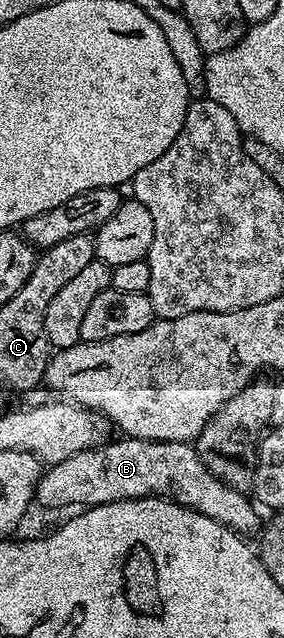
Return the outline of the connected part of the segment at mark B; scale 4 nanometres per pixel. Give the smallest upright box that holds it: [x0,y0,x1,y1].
[36,436,257,536]

